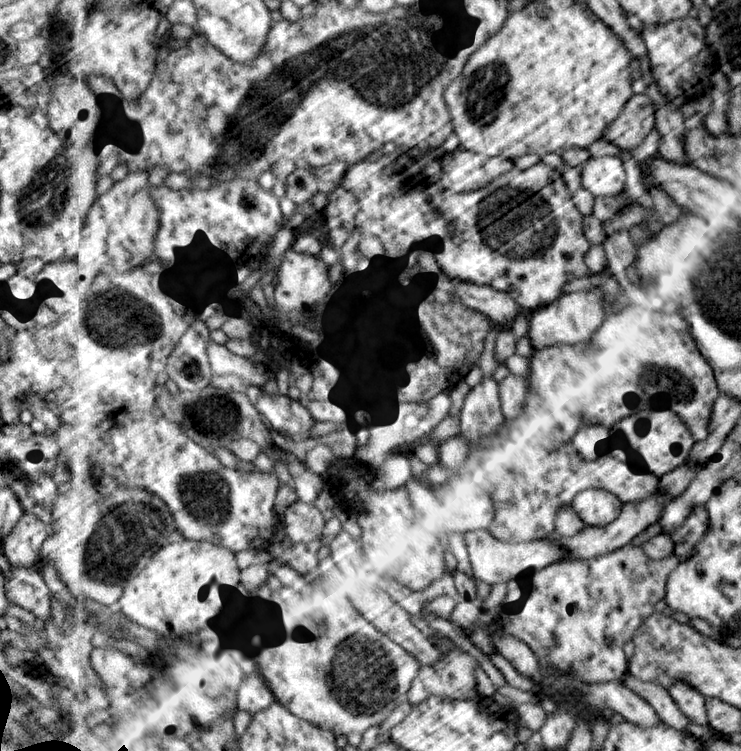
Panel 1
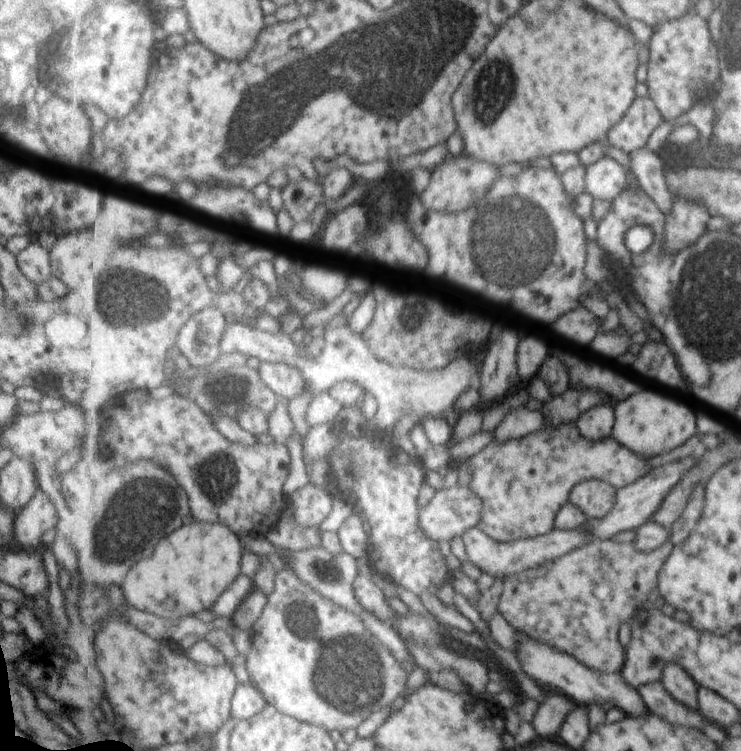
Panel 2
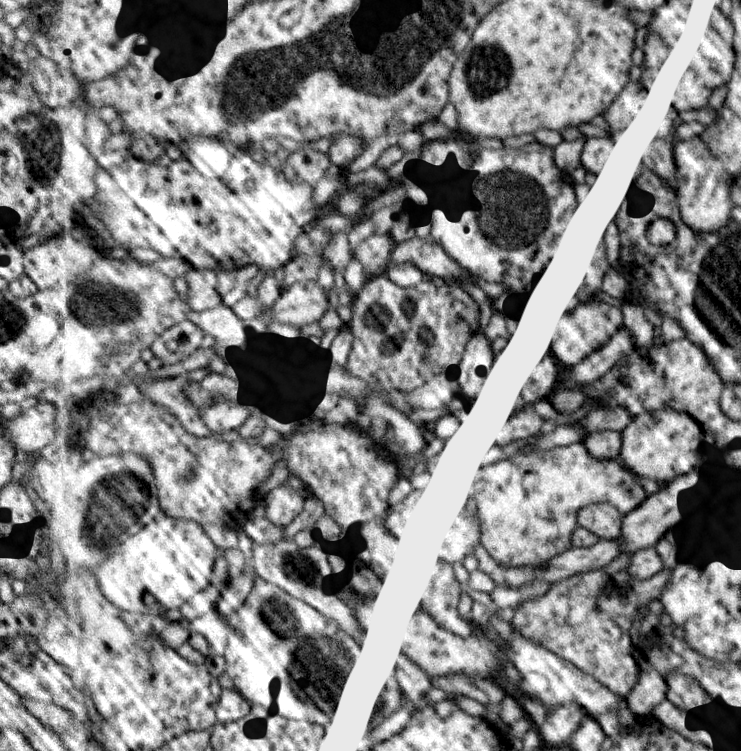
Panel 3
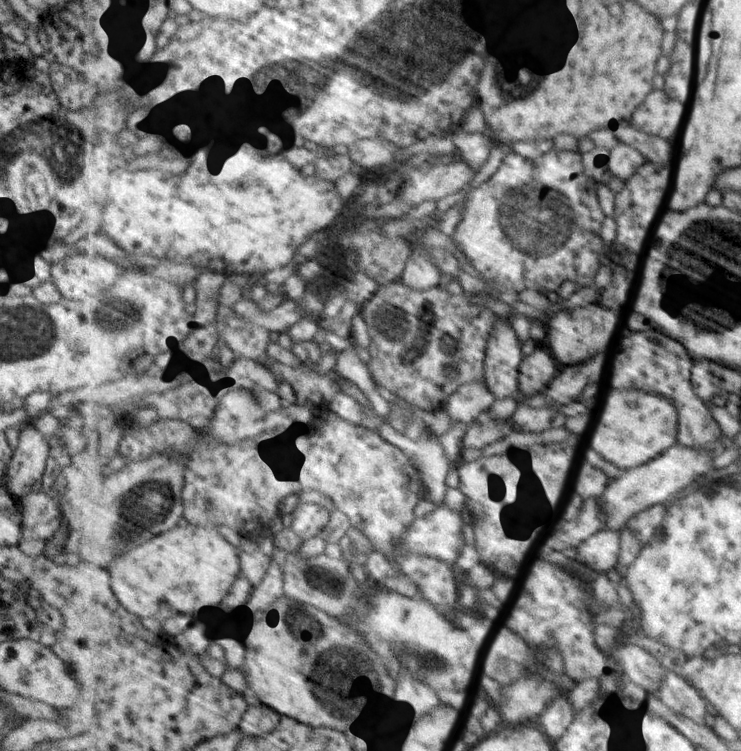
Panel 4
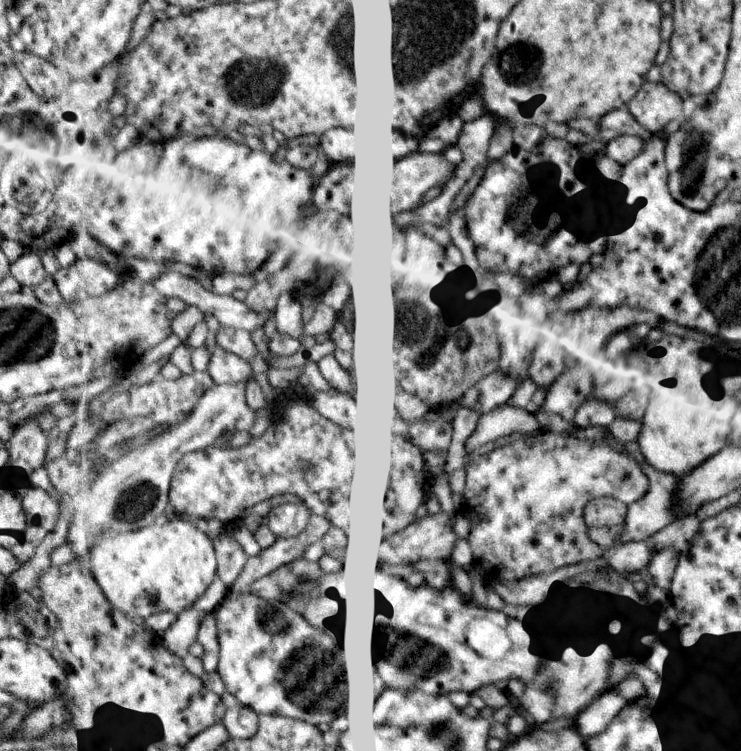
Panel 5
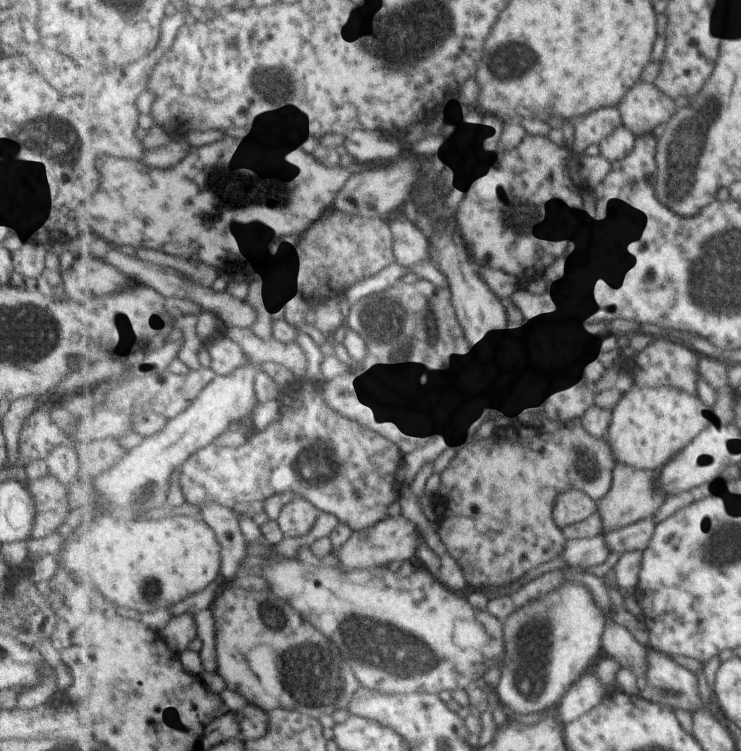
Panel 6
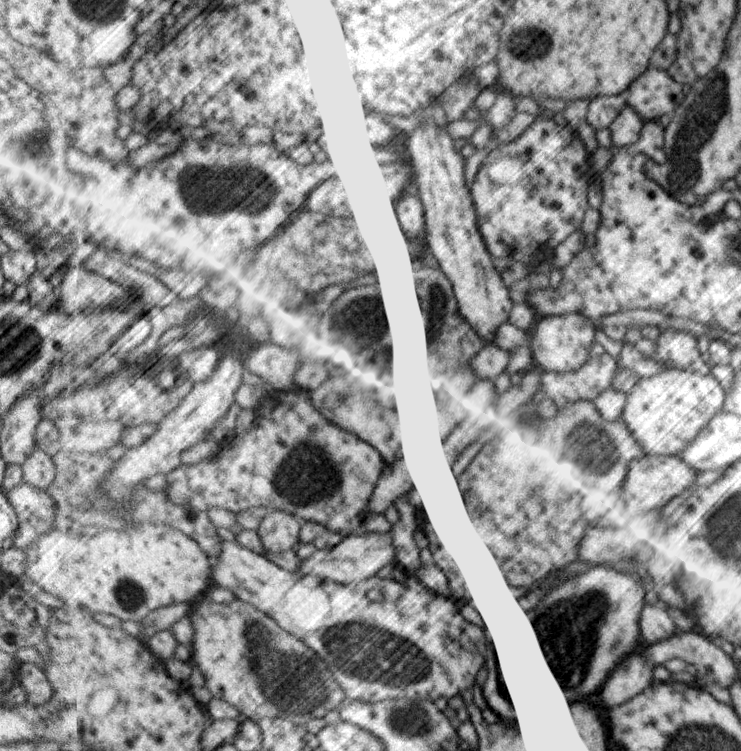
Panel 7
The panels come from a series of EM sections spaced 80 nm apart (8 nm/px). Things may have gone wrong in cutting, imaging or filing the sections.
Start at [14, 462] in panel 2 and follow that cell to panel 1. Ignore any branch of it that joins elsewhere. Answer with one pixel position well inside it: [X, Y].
[2, 511]

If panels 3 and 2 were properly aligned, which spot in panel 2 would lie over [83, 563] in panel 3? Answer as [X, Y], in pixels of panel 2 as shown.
[102, 564]

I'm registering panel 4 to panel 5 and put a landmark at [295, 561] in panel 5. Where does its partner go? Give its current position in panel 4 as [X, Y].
[315, 561]

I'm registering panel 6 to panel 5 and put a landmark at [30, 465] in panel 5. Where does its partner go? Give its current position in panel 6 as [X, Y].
[33, 462]

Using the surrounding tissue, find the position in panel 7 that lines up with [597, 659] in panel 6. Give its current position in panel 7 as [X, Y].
[641, 650]

